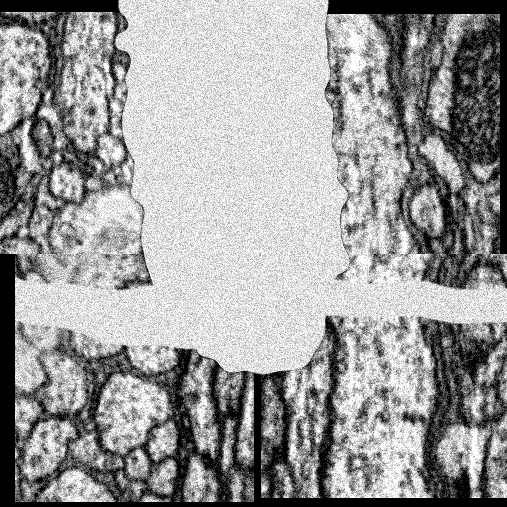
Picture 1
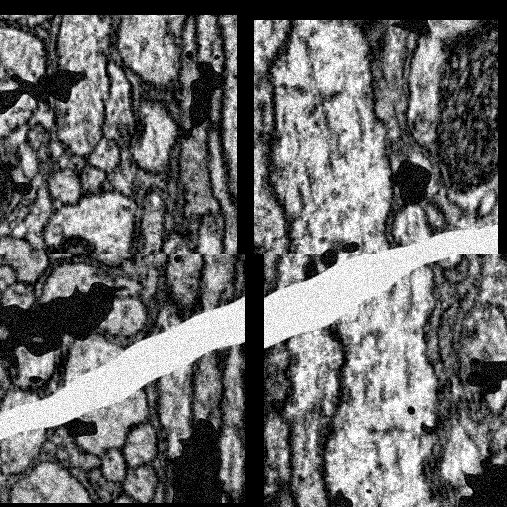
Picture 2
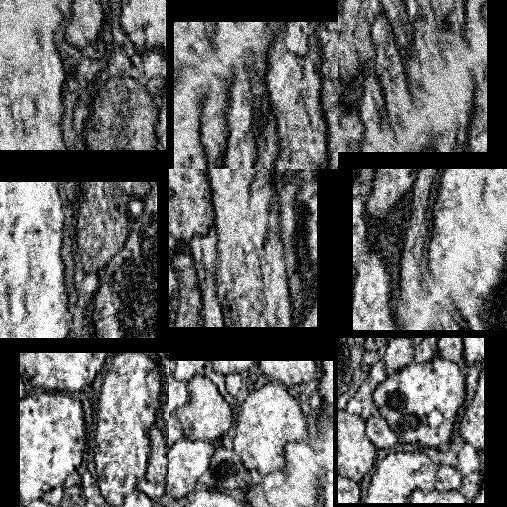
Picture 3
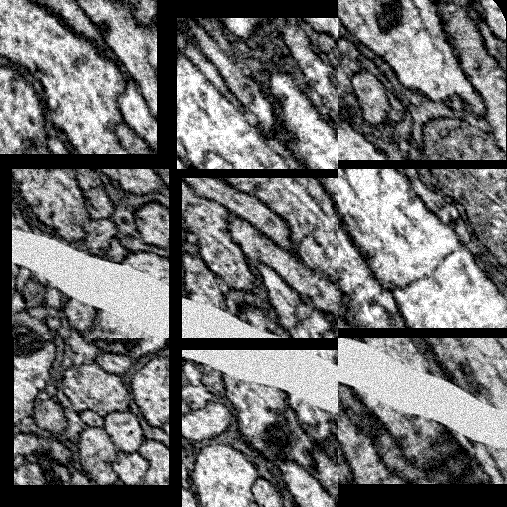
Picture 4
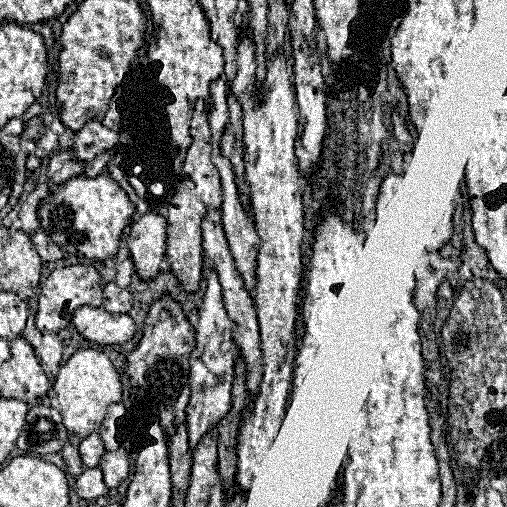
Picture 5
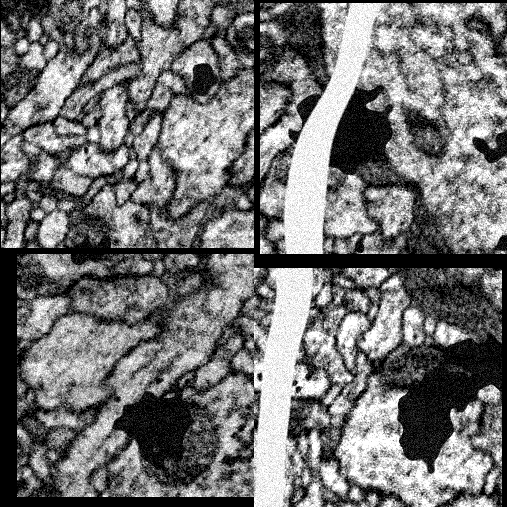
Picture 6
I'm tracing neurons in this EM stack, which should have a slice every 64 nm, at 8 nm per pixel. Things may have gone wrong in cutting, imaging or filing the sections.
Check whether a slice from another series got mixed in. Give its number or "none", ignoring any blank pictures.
6

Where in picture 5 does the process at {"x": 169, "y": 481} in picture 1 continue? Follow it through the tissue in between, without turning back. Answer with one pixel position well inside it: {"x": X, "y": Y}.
{"x": 116, "y": 467}

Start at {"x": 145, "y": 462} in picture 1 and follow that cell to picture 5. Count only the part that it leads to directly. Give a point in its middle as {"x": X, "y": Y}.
{"x": 92, "y": 449}

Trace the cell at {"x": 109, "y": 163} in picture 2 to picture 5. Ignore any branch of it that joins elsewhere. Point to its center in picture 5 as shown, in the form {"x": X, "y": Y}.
{"x": 95, "y": 138}

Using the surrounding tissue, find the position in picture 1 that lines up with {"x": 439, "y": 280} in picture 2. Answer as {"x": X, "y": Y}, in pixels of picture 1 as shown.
{"x": 423, "y": 249}

